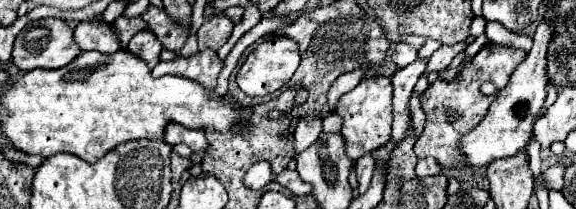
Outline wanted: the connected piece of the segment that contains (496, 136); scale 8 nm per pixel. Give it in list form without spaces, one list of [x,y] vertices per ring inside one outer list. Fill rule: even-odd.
[[[544,21],[538,25],[534,33],[534,45],[526,59],[516,67],[516,71],[510,75],[508,85],[498,93],[496,101],[490,105],[488,115],[476,125],[474,131],[470,131],[460,141],[462,153],[468,157],[468,165],[482,167],[488,165],[492,159],[510,157],[516,155],[520,149],[526,147],[526,143],[532,137],[532,125],[536,121],[536,115],[540,113],[544,99],[546,99],[546,47],[552,37],[552,27]]]

